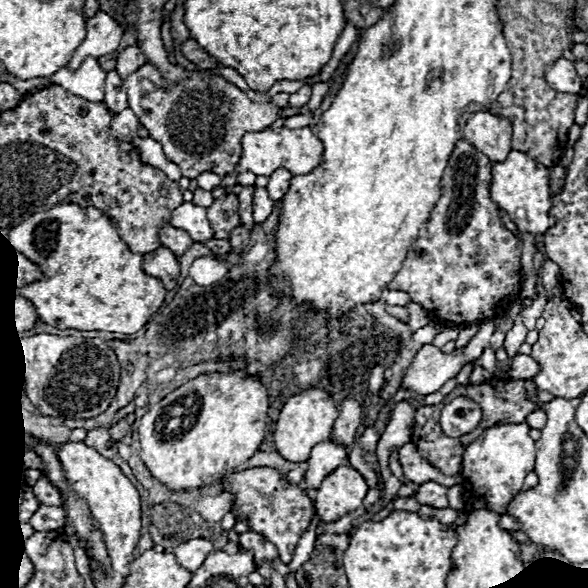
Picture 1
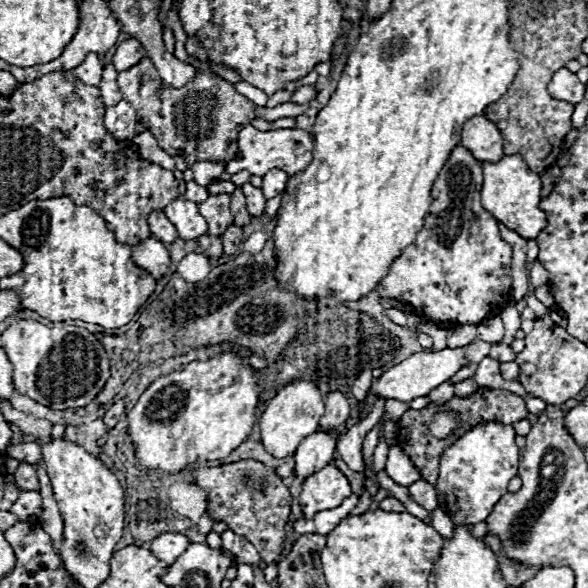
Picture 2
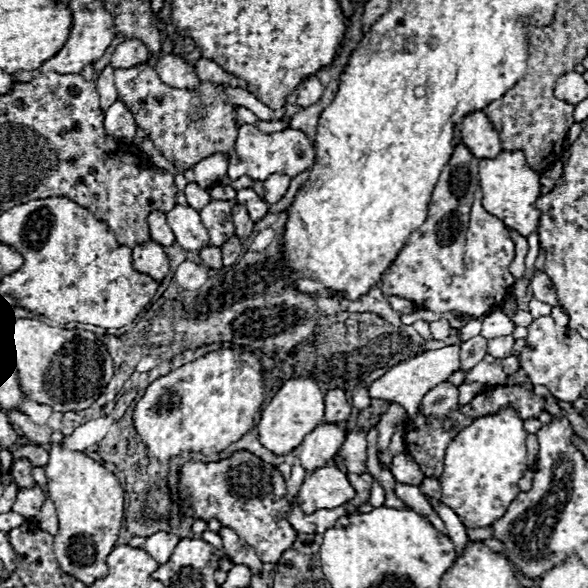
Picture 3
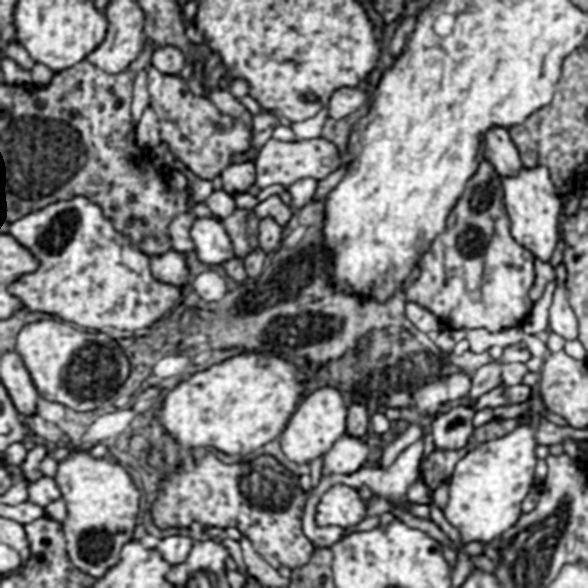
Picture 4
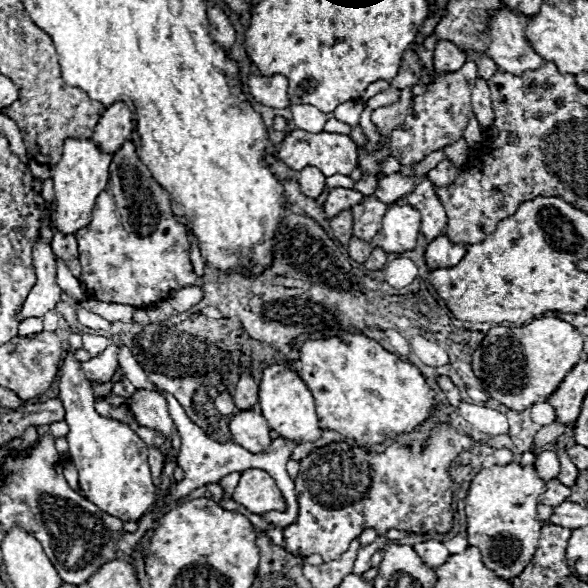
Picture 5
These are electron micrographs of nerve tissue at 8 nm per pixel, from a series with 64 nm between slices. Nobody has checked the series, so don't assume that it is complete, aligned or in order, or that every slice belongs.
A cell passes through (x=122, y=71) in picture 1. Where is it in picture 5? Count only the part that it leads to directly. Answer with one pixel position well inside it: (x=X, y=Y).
(x=446, y=58)

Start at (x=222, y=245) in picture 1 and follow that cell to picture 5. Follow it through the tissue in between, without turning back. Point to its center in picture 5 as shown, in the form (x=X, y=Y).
(x=377, y=258)

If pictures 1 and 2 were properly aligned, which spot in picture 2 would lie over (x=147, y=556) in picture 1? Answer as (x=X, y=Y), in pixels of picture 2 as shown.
(x=126, y=549)

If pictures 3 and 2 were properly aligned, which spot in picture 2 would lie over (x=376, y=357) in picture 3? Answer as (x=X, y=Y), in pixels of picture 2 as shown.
(x=375, y=356)

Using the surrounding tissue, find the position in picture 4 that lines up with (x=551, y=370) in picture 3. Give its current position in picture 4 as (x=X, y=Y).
(x=564, y=400)

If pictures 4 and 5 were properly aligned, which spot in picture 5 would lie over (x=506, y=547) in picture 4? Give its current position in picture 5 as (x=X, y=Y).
(x=94, y=526)

